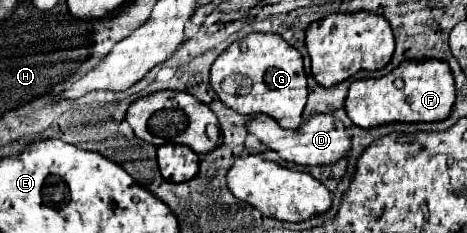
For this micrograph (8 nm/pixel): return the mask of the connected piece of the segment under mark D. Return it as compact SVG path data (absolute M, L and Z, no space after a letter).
M255 115L255 117L251 117L247 129L249 129L249 133L257 135L265 147L277 151L285 161L291 161L297 165L333 165L351 151L351 133L333 115L313 115L297 131L279 127L277 121L271 117Z

